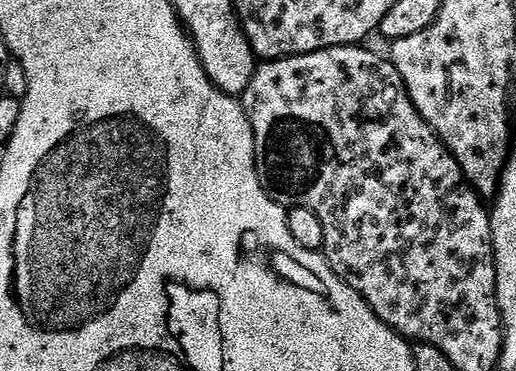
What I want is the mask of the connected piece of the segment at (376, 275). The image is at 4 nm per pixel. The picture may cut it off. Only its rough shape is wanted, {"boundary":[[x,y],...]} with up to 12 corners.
{"boundary":[[364,45],[257,66],[256,172],[387,327],[496,283],[492,217]]}

